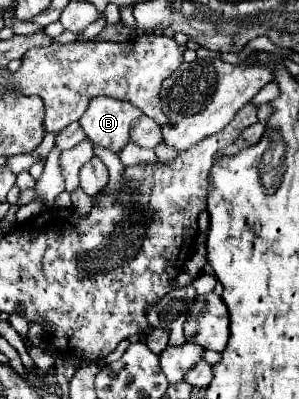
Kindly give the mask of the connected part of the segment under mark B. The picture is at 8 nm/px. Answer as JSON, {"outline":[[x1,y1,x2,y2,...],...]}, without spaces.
{"outline":[[94,97,80,119,80,125,94,147,104,147,120,153,132,135,132,123,142,111,126,101,112,97]]}

